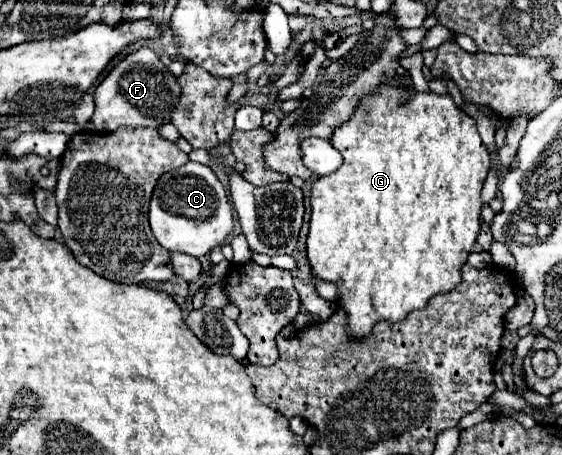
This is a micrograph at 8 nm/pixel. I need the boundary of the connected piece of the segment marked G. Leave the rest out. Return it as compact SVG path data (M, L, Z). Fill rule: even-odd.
M394 79L388 81L384 87L380 87L380 91L376 95L364 97L360 101L356 113L352 115L352 119L334 131L332 145L340 151L344 163L338 171L330 173L326 177L320 177L312 185L312 197L310 197L312 219L310 219L310 233L308 233L308 241L306 241L308 263L310 263L314 277L336 283L336 287L338 287L336 301L348 317L346 331L352 341L368 337L372 333L372 327L378 321L396 321L396 323L404 321L404 317L408 317L412 311L424 309L428 305L428 299L432 299L432 295L448 293L448 291L452 291L452 287L456 287L460 283L460 265L464 265L468 255L472 253L472 249L476 245L476 235L480 231L480 207L482 207L480 191L482 191L484 179L490 169L490 155L478 135L476 121L472 117L468 117L466 113L458 111L456 103L452 101L450 95L440 97L436 93L416 93L414 91L412 99L406 105L398 105L398 99L402 97L404 89L394 87L392 83L394 83Z

